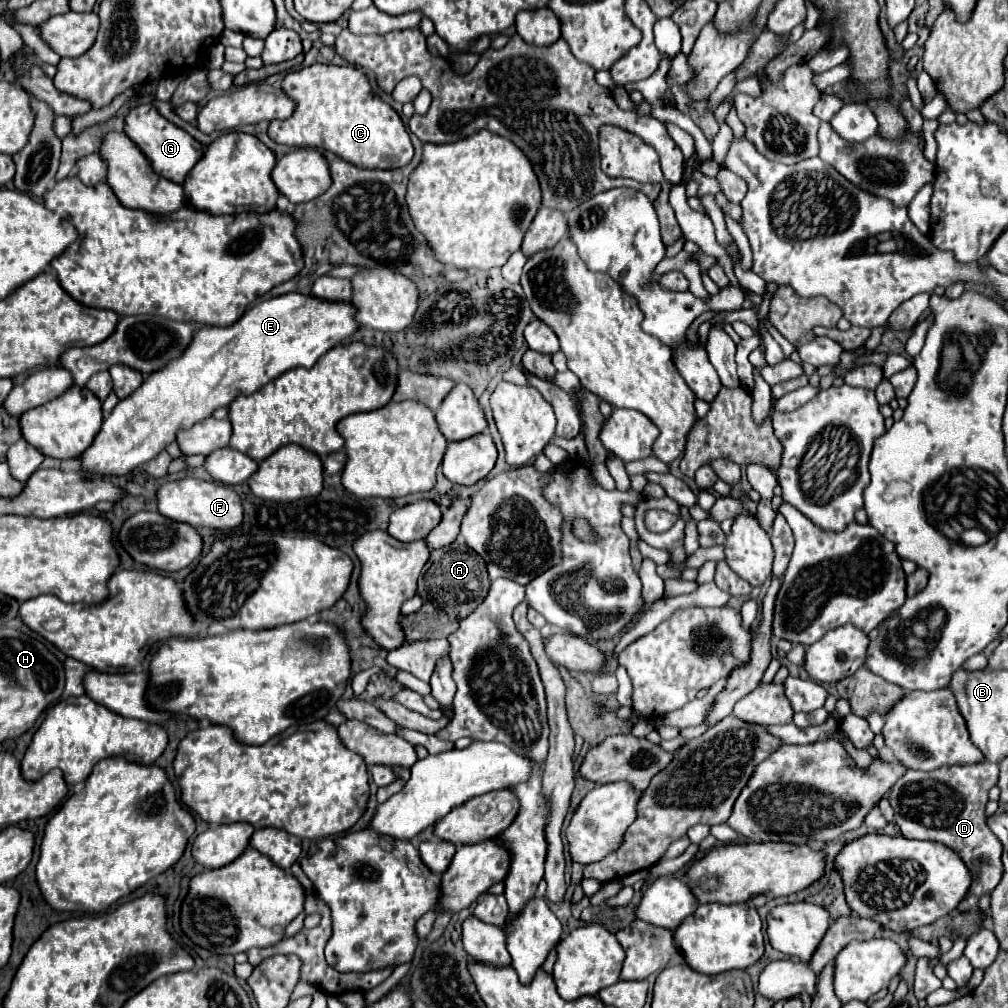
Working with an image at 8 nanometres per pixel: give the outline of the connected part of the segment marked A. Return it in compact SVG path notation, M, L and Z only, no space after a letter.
M454 540L454 544L432 550L430 560L418 580L418 596L424 598L424 606L410 616L402 618L406 632L406 644L414 640L428 638L448 638L460 624L464 616L474 612L474 608L488 594L488 572L480 554L464 544L464 540Z

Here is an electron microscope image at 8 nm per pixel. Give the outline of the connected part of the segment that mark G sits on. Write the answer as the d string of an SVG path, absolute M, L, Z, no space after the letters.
M136 104L126 114L124 132L138 144L138 148L150 158L152 168L158 176L164 176L176 184L182 184L194 164L202 158L202 146L196 146L196 140L170 120L166 120L154 106L150 104Z

